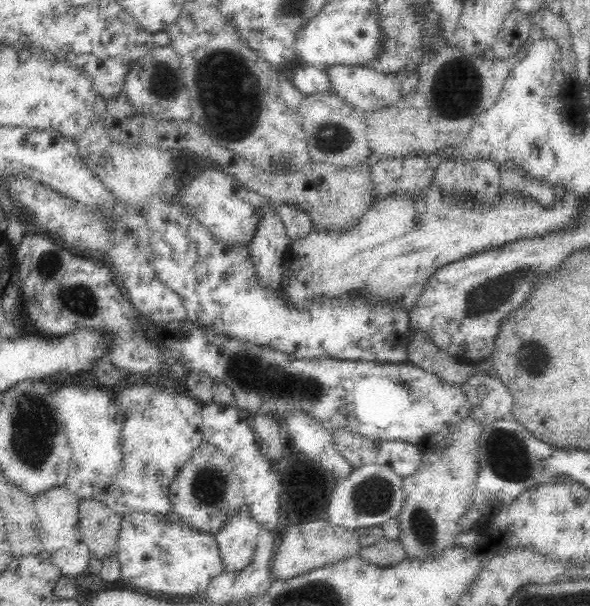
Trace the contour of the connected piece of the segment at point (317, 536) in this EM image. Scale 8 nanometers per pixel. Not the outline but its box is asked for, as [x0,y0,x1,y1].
[270,519,362,581]

